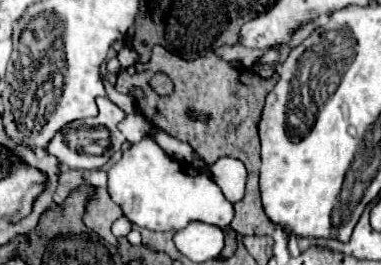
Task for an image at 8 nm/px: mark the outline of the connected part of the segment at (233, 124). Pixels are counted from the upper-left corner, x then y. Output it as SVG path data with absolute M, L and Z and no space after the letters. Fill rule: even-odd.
M154 47L154 53L152 53L152 59L148 63L134 63L132 67L124 69L118 73L118 79L116 79L116 85L114 89L120 91L120 93L128 93L132 85L138 85L144 89L146 93L146 99L144 101L138 101L138 111L144 113L144 117L158 125L162 131L166 131L168 135L174 135L176 139L180 141L186 141L192 145L192 149L198 153L198 157L202 157L208 165L216 163L218 157L234 157L234 159L240 159L246 169L248 169L248 181L246 181L246 195L240 203L234 203L234 219L230 223L232 231L236 231L238 235L274 235L274 231L278 229L270 219L268 215L264 215L264 209L262 209L262 201L260 201L260 189L258 189L258 175L260 175L260 143L258 143L258 121L260 121L260 113L262 113L262 107L264 107L264 99L266 95L272 91L274 83L276 83L278 75L274 75L272 79L268 81L262 81L258 77L254 77L252 73L244 71L244 69L232 69L228 67L226 61L218 59L214 53L212 55L206 55L206 57L200 57L196 61L186 61L186 59L180 59L178 55L172 55L168 53L164 47ZM156 71L162 71L166 73L172 83L174 83L174 93L166 95L166 97L160 97L152 87L150 87L150 79L154 77ZM192 111L196 111L196 115L208 115L208 121L202 121L202 119L192 119Z

